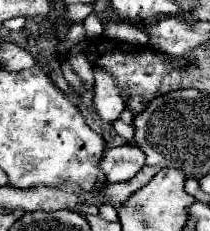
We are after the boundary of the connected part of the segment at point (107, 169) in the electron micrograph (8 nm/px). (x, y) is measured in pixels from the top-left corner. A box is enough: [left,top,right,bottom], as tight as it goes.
[101,144,145,182]

